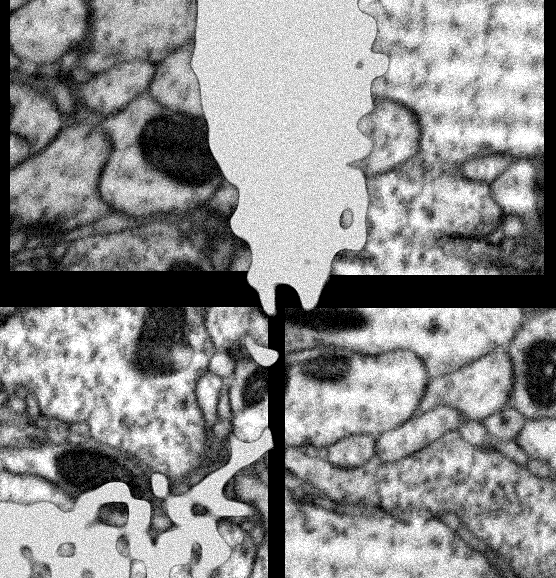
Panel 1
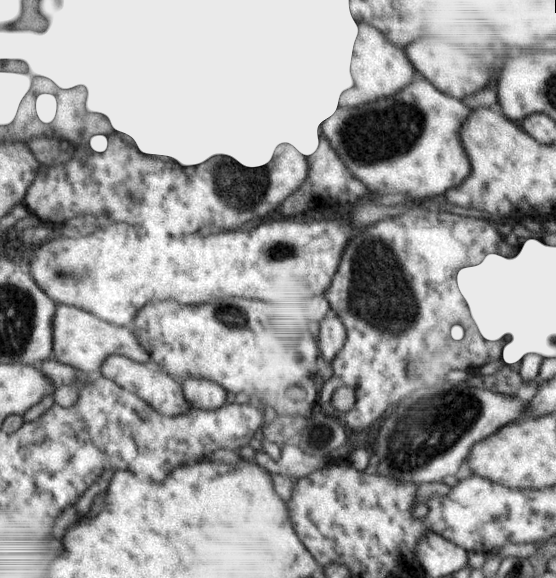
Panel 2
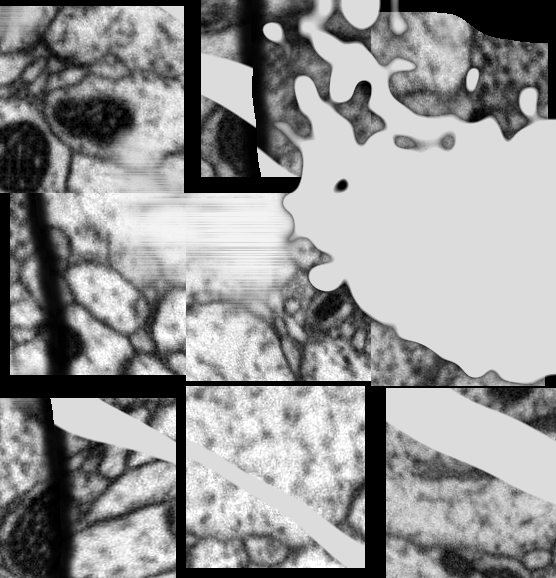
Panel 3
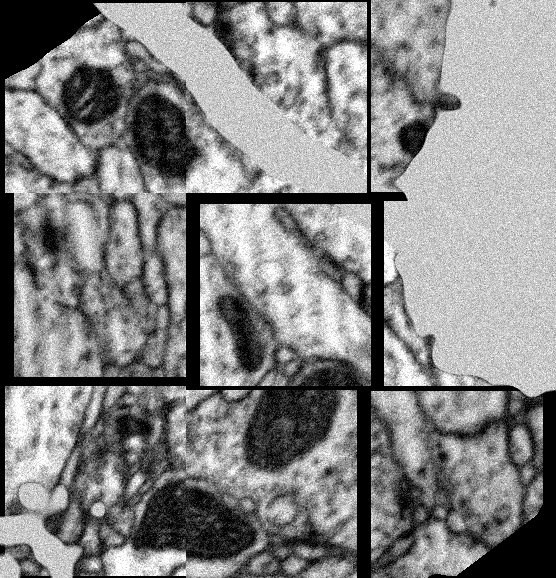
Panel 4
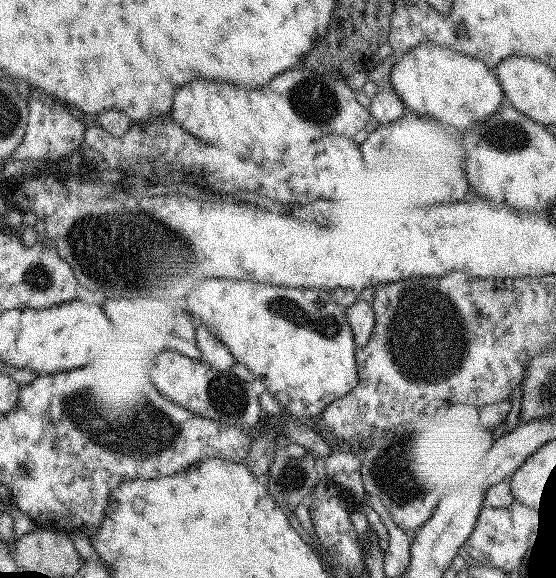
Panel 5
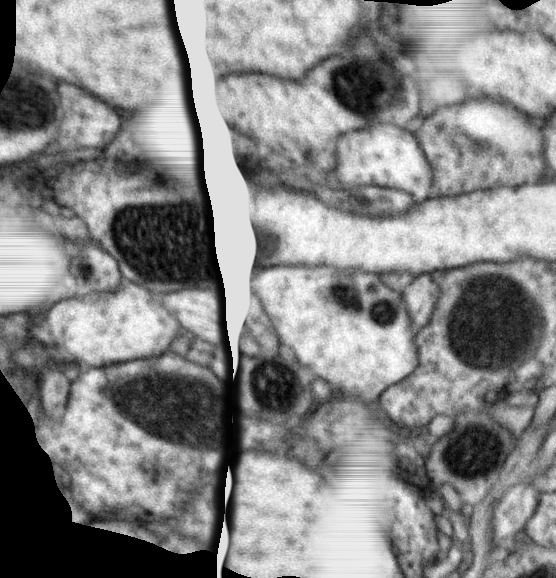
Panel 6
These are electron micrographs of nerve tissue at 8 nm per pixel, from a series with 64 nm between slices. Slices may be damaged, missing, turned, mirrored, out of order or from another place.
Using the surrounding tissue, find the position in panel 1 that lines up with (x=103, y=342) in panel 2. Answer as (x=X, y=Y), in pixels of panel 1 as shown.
(x=450, y=392)

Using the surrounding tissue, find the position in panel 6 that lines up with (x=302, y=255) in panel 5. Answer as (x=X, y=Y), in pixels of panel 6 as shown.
(x=356, y=242)

